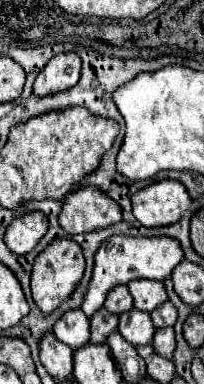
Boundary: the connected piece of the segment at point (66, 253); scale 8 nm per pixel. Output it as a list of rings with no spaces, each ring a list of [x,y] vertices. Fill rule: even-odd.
[[[56,240],[52,242],[34,262],[32,268],[32,298],[36,302],[36,306],[42,310],[42,314],[52,314],[60,302],[64,302],[66,298],[70,298],[70,294],[76,290],[78,282],[82,280],[84,274],[84,256],[82,256],[82,248],[72,242],[72,240]]]

